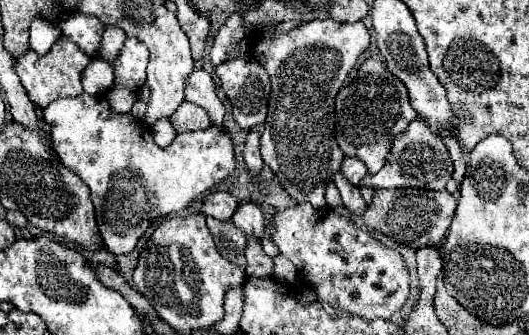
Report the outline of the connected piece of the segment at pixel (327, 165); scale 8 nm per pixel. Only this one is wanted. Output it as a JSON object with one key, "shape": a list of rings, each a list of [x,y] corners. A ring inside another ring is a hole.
{"shape":[[[332,19],[314,20],[304,23],[289,32],[266,37],[267,31],[275,31],[277,23],[258,25],[256,37],[250,43],[252,57],[260,61],[272,81],[270,93],[270,109],[268,119],[264,123],[264,133],[260,137],[260,151],[264,163],[274,171],[282,189],[296,203],[310,203],[316,211],[326,207],[326,185],[340,171],[344,153],[334,137],[334,97],[346,83],[348,75],[354,71],[360,55],[368,49],[370,33],[362,21],[358,23],[339,23]]]}

